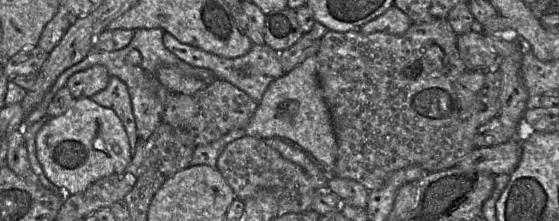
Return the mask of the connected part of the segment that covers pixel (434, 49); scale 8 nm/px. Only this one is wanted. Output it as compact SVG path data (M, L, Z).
M447 18L412 24L402 35L329 30L320 39L316 56L321 94L337 142L335 176L355 180L368 191L380 189L395 171L427 161L437 143L437 132L459 115L454 84L467 69L459 54L457 34Z

